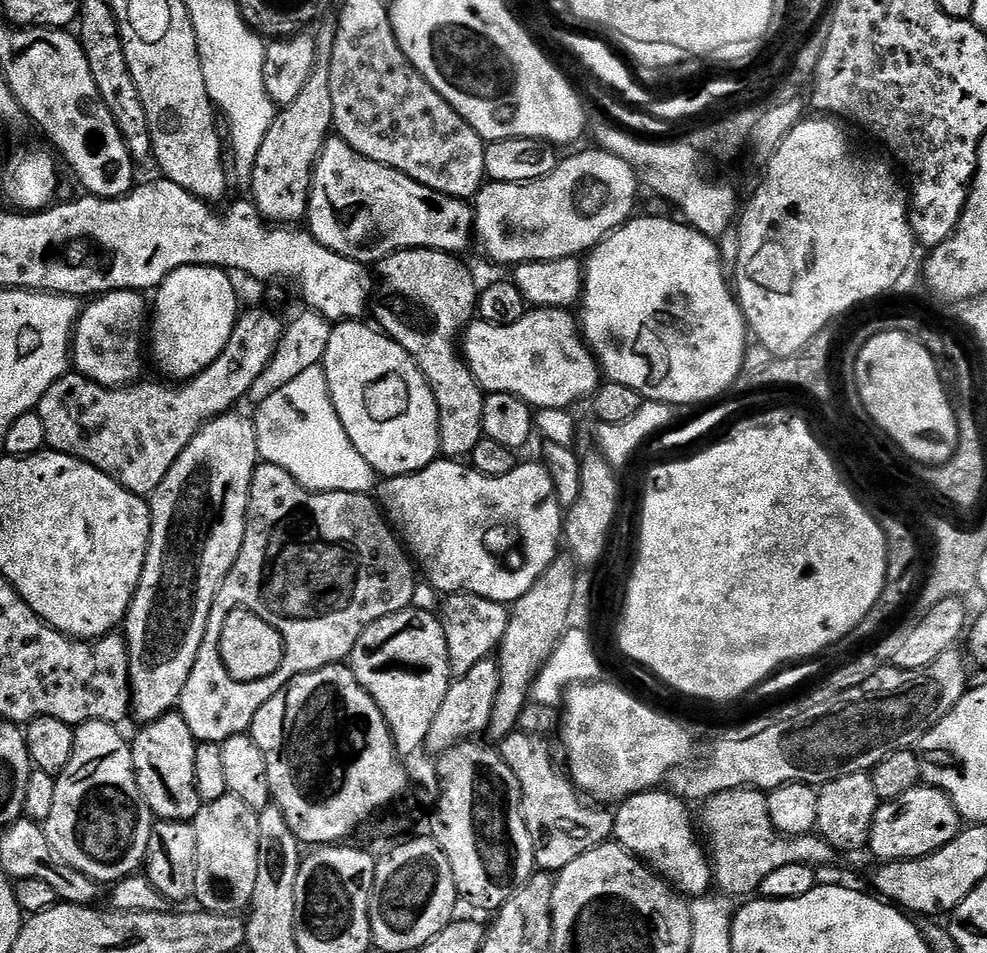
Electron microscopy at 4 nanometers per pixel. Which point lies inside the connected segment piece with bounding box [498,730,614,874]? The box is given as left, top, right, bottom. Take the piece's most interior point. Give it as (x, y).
(562, 827)

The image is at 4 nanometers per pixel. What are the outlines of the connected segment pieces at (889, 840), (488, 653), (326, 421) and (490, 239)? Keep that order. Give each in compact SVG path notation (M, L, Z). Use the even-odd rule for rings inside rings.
M918 786L914 790L906 790L902 798L881 803L874 814L874 826L870 830L867 847L877 857L877 861L885 860L917 860L923 856L934 854L942 846L946 846L962 831L962 821L954 802L942 790L931 786Z
M453 591L448 601L439 609L440 624L446 634L448 661L453 677L470 674L478 662L489 659L499 649L502 634L506 634L509 609L485 596L469 592Z
M320 364L305 370L298 377L291 379L270 398L255 409L256 441L260 451L259 459L266 464L282 466L303 488L311 492L362 492L371 493L378 484L378 473L354 450L354 442L346 434L338 414L334 410L334 402L330 394L330 386L326 382L326 374Z
M601 150L580 152L557 163L550 174L523 184L485 183L474 197L475 239L500 264L579 257L603 242L637 211L637 172Z

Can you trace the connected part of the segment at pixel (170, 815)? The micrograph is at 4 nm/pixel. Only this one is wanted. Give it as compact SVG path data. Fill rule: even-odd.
M179 711L167 712L162 718L143 725L136 737L131 737L132 761L138 790L157 821L183 820L191 822L198 814L201 798L194 782L194 754L197 740L186 726Z

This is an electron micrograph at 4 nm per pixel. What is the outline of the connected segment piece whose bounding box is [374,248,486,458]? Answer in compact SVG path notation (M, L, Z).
M407 248L385 256L378 264L381 276L378 284L384 287L388 296L377 295L374 300L375 323L385 336L397 340L416 359L417 366L432 385L432 393L436 396L436 405L440 411L440 451L448 458L471 457L474 446L485 439L482 414L486 393L469 370L458 347L464 329L472 323L478 312L478 283L472 277L471 270L460 260L463 259L451 252L439 252L433 248Z

